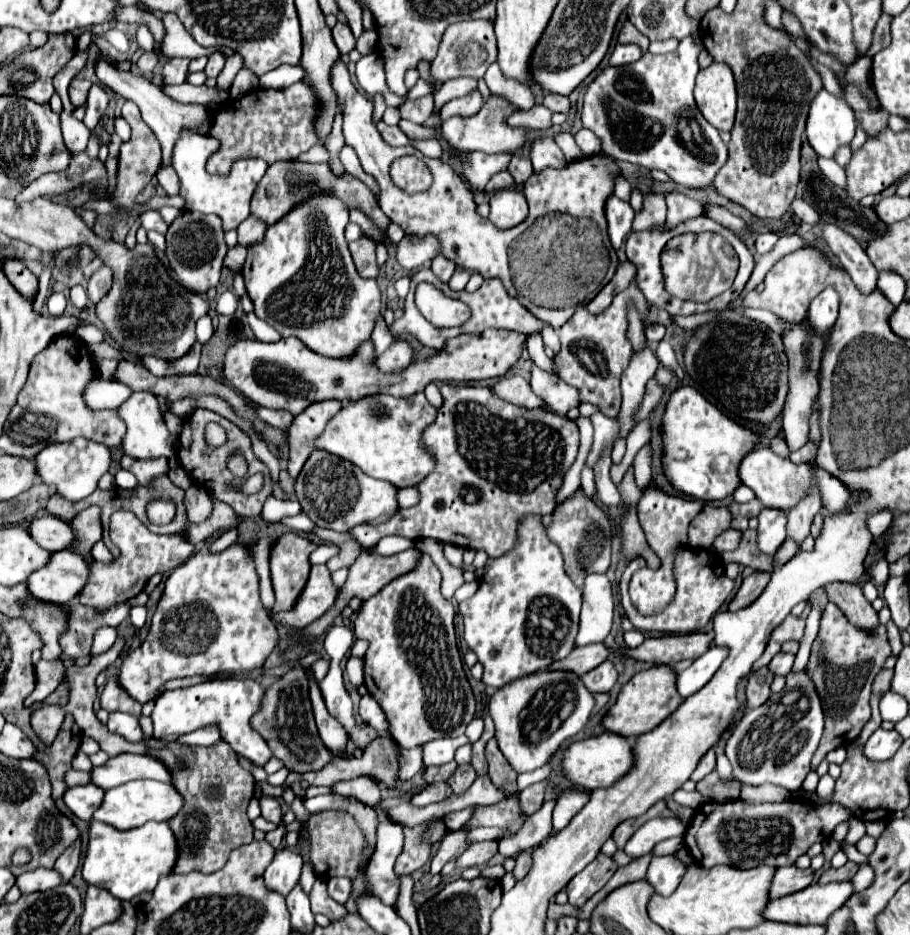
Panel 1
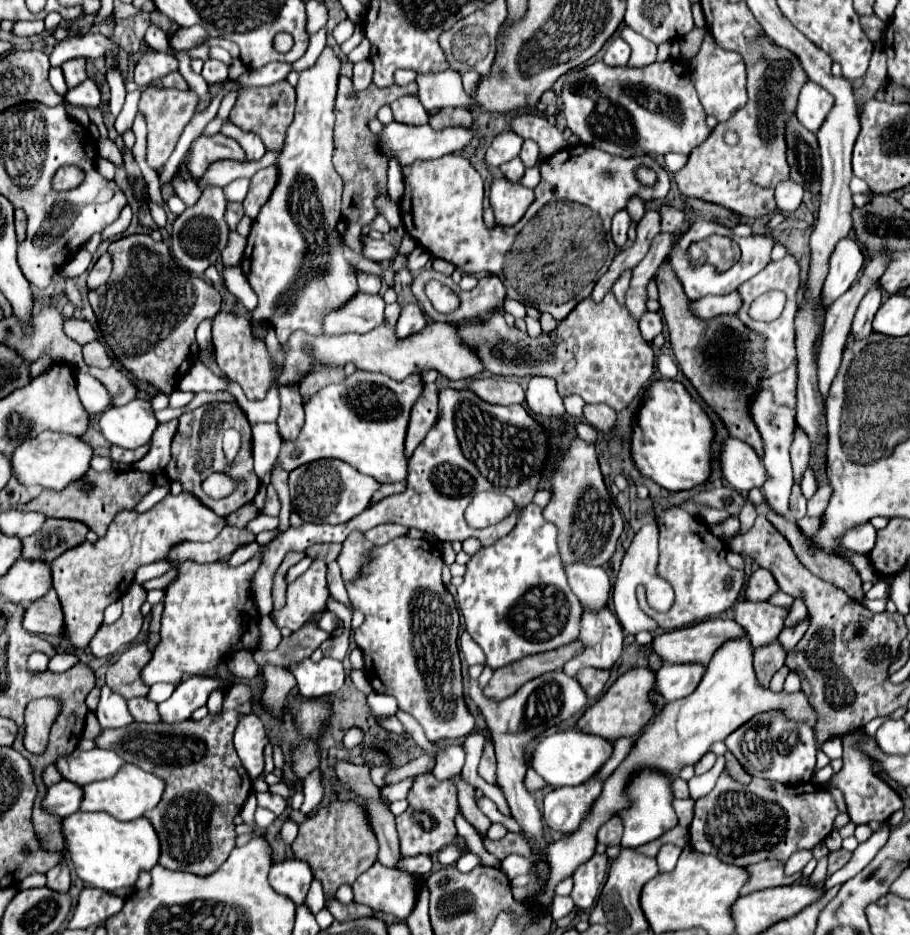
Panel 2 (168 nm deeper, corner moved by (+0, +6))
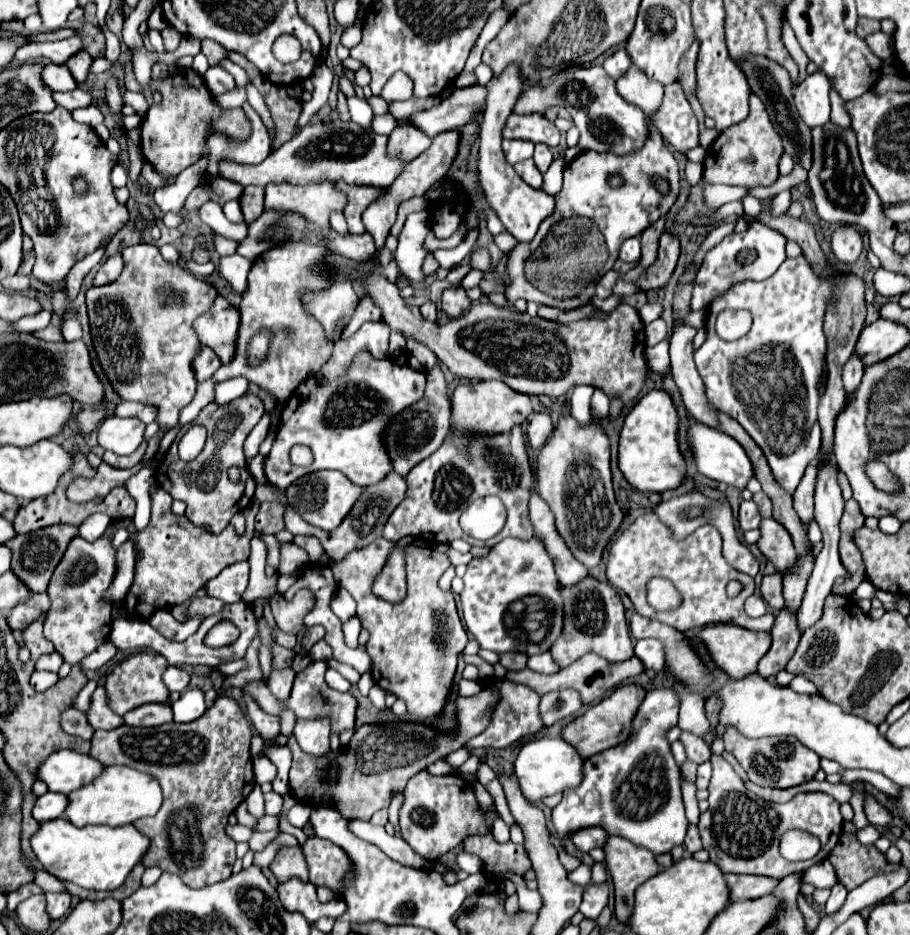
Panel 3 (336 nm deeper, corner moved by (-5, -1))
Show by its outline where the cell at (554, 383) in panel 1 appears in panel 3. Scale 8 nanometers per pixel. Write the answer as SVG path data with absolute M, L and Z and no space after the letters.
M546 411L532 413L532 417L528 419L528 425L526 425L528 445L532 449L542 447L548 441L548 435L552 435L552 429L554 429L554 425L552 425L550 413L546 413Z

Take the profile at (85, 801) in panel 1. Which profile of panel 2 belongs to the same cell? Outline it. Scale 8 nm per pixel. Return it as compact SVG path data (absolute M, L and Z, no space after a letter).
M61 780L61 782L47 788L45 798L41 800L41 808L47 810L49 814L57 814L63 818L63 816L77 812L81 800L83 800L81 786Z

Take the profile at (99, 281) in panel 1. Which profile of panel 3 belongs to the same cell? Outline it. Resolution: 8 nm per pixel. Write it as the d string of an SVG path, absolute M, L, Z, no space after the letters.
M112 255L104 261L104 265L98 269L96 277L94 277L94 285L108 285L112 281L118 279L118 275L122 273L122 255Z

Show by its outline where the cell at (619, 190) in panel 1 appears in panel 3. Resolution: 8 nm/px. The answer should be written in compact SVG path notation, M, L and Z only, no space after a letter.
M610 295L607 299L600 299L594 296L591 304L604 312L610 312L617 307L621 300L622 298L616 295Z

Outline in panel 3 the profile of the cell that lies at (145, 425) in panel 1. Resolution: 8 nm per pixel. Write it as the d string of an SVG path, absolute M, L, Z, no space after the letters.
M108 415L98 427L98 443L118 455L130 455L144 441L146 425L138 417Z

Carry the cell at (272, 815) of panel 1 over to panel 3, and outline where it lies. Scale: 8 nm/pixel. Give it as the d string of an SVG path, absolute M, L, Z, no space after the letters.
M266 793L264 795L264 803L266 803L266 815L280 815L282 811L282 797L278 793Z

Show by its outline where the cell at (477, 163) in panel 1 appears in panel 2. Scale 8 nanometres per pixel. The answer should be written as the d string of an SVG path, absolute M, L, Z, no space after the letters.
M501 132L493 138L489 150L487 150L487 164L491 166L501 166L515 156L519 156L523 146L523 138L517 136L515 132Z

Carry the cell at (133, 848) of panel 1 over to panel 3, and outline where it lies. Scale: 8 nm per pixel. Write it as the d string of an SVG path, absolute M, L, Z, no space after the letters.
M66 817L42 823L36 837L32 837L32 851L46 871L58 879L72 881L84 889L114 891L118 889L130 871L142 863L150 849L150 839L134 825L110 827L110 825L86 825L76 827Z

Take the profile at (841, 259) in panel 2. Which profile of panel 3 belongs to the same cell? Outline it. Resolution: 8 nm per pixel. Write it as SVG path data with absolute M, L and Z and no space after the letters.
M844 225L832 233L832 251L838 263L856 263L862 251L862 237L852 227Z

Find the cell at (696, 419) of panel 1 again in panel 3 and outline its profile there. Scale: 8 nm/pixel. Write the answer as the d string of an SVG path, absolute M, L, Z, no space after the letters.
M652 389L632 407L626 415L618 449L618 467L632 487L646 493L664 493L684 483L686 461L678 445L678 427L680 417L668 391Z

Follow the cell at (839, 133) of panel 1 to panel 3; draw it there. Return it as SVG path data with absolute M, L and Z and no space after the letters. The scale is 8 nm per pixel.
M824 73L808 75L794 91L796 109L802 121L814 129L828 123L830 117L830 101L828 101L830 83Z

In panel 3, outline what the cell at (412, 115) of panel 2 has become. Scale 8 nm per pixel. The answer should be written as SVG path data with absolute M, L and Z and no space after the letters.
M400 121L396 125L396 129L390 133L392 155L406 157L406 161L416 159L416 155L426 151L430 147L430 143L432 143L432 139L428 135L424 135L424 131L420 131L416 125L412 125L408 121Z

